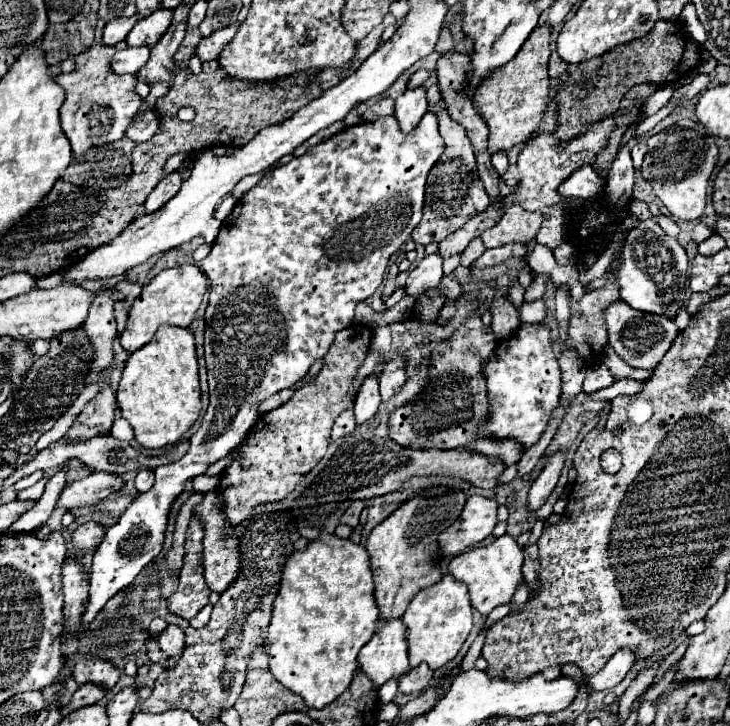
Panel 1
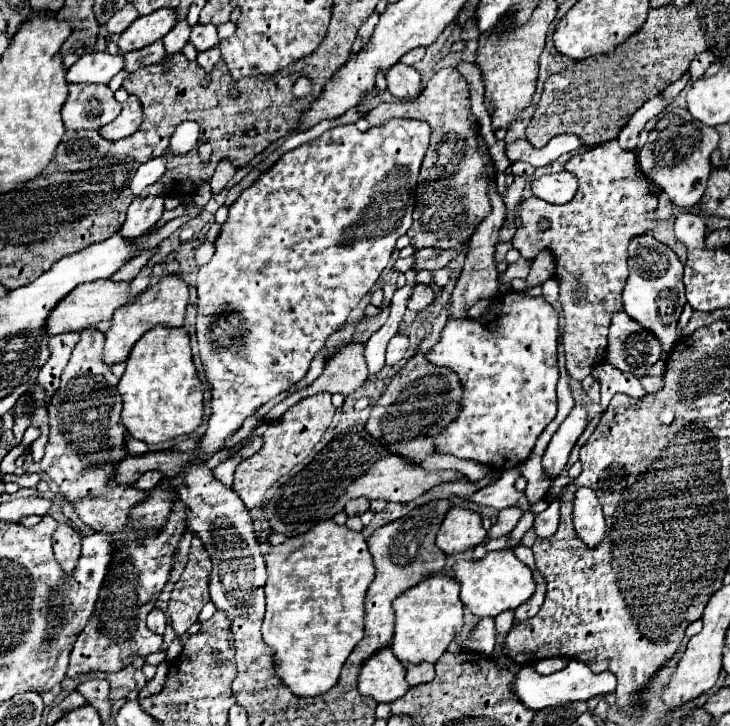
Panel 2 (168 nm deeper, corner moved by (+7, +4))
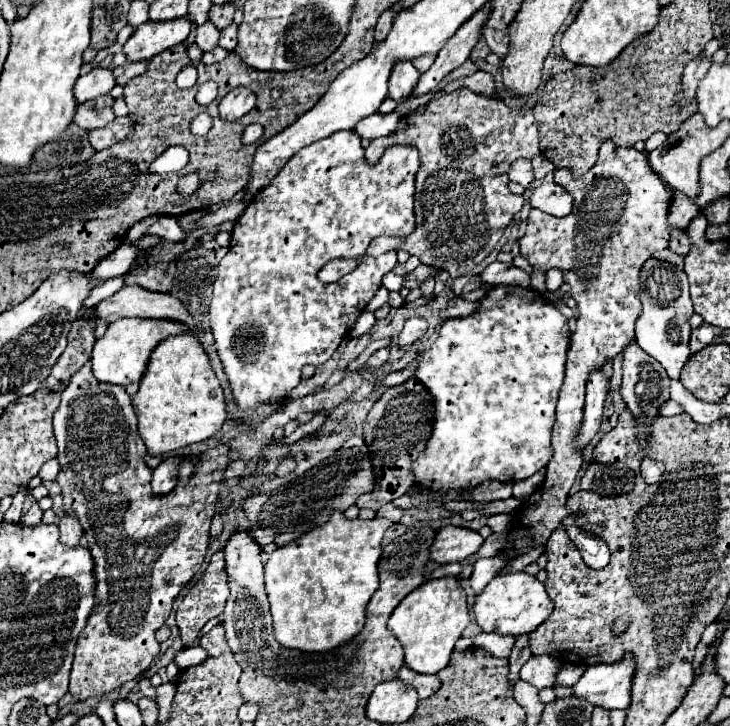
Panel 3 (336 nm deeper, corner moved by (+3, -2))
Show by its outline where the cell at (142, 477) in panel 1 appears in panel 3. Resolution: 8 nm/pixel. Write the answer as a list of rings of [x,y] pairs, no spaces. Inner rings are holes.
[[[167,458],[153,470],[151,488],[155,494],[167,494],[177,486],[177,464],[181,458]]]

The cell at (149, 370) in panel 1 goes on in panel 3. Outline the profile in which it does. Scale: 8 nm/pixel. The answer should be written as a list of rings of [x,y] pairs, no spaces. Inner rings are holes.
[[[195,334],[167,336],[151,352],[147,370],[133,396],[139,420],[139,434],[149,456],[159,456],[195,442],[203,442],[219,432],[225,422],[225,396],[209,364],[207,352]]]

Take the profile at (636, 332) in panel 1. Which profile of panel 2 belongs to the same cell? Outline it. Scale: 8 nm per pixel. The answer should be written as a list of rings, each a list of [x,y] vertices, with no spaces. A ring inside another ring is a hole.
[[[617,312],[609,328],[607,362],[621,372],[631,372],[635,378],[647,376],[651,364],[661,356],[659,340],[643,330],[625,312]]]

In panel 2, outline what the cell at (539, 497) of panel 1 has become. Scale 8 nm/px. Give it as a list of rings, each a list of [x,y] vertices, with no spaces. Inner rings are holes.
[[[575,404],[573,410],[569,412],[569,416],[561,422],[559,430],[553,434],[553,438],[547,446],[547,452],[543,456],[543,468],[551,478],[559,476],[559,472],[565,468],[567,458],[569,458],[575,442],[583,434],[583,430],[587,428],[587,424],[589,424],[587,408],[583,404]]]

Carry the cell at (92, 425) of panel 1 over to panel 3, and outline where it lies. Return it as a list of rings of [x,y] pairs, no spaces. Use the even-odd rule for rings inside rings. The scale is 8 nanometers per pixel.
[[[87,360],[83,368],[71,376],[69,386],[61,392],[61,404],[53,414],[53,430],[59,446],[57,460],[61,464],[55,482],[63,490],[63,512],[81,522],[95,560],[97,602],[87,626],[79,636],[69,682],[69,692],[77,700],[85,700],[89,696],[107,694],[125,682],[135,680],[151,666],[155,656],[159,656],[159,642],[155,640],[155,632],[171,614],[173,598],[195,576],[205,558],[209,526],[215,514],[215,500],[219,492],[217,480],[221,470],[231,460],[227,456],[219,456],[209,462],[203,460],[193,476],[193,492],[191,482],[187,482],[185,492],[167,494],[167,500],[155,500],[157,494],[151,492],[151,468],[147,468],[143,460],[147,452],[137,432],[137,416],[131,406],[131,396],[119,384],[97,380],[91,372],[91,360]]]

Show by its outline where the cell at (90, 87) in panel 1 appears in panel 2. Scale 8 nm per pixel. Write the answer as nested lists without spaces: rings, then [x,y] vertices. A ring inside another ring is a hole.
[[[69,84],[69,98],[61,110],[65,128],[99,130],[115,120],[121,104],[103,84]]]

